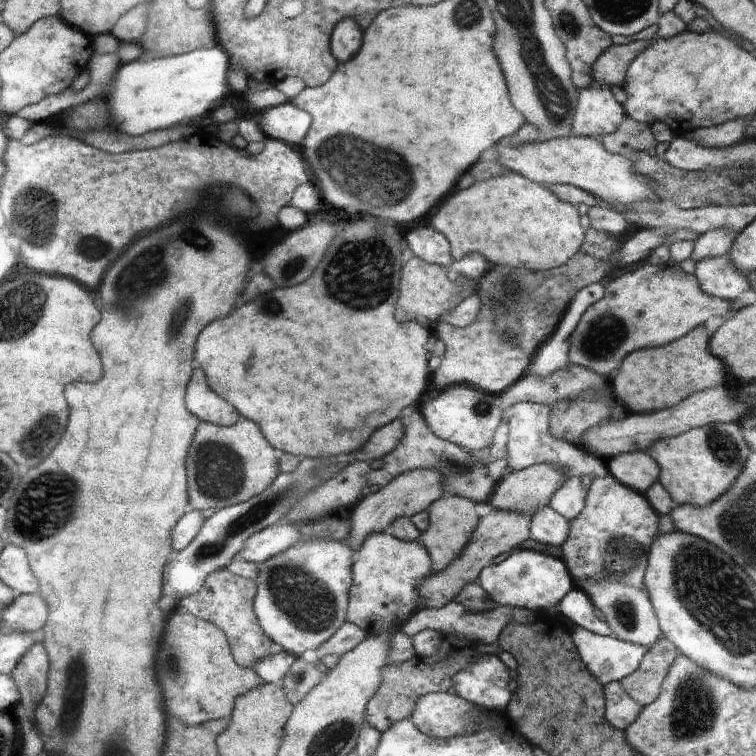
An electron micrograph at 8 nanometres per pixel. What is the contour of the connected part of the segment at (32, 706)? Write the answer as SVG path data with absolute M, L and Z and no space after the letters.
M36 644L32 648L32 652L28 656L24 656L12 674L12 678L16 680L21 692L22 706L26 708L26 714L30 716L35 728L36 711L48 692L50 666L52 666L52 662L50 662L48 648L44 644Z

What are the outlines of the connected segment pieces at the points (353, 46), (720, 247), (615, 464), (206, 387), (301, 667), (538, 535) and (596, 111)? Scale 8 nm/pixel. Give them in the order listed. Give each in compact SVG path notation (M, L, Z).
M352 18L340 20L332 35L332 52L335 53L337 64L352 60L362 42L362 25Z
M720 228L702 234L693 244L692 262L698 263L703 259L729 256L733 241L738 233L731 229Z
M644 451L620 453L606 464L610 475L634 493L645 493L659 481L659 464Z
M202 368L196 372L192 388L188 390L188 408L192 408L192 412L196 412L203 421L220 426L232 426L238 420L236 410L216 394Z
M301 656L298 660L299 662L280 682L292 704L302 702L311 688L314 688L324 678L324 674L316 668L316 664L304 661Z
M549 505L532 515L531 538L540 544L562 547L570 533L569 521Z
M594 82L580 92L578 106L575 108L572 135L600 139L603 135L617 132L620 127L620 122L624 120L624 110L622 110L622 106L616 102L614 94L610 92L610 87Z

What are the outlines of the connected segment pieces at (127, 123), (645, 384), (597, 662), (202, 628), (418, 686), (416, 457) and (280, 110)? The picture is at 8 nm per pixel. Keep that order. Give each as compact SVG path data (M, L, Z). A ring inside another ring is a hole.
M220 44L213 49L201 48L183 55L150 54L146 59L121 64L110 90L110 110L116 118L118 128L126 134L130 132L134 137L140 137L155 131L173 129L193 118L210 115L228 94L228 66L230 56L220 48Z
M700 326L688 332L688 336L674 340L674 344L632 352L632 356L624 360L624 368L618 369L620 374L616 372L611 377L613 396L629 413L644 414L674 406L694 392L720 386L724 382L724 366L710 354L708 340L710 336L704 326Z
M574 627L572 632L583 664L590 670L591 676L595 677L596 681L600 681L600 684L604 687L610 682L619 682L621 679L632 674L632 672L635 672L640 667L643 657L647 655L650 648L647 645L633 644L622 641L621 639L616 639L610 634L598 635L581 627Z
M174 614L168 622L168 636L164 636L164 648L160 648L160 686L168 700L168 714L180 718L186 726L200 726L212 720L220 720L234 714L235 700L254 691L262 682L259 673L253 668L244 668L234 659L230 642L223 629L214 622L208 622L194 614Z
M440 633L440 644L438 650L434 655L421 656L415 655L411 660L401 664L390 663L384 671L383 686L376 691L372 696L371 702L367 704L367 718L365 726L374 726L380 734L386 732L396 723L402 720L410 719L414 715L416 704L425 695L429 693L444 693L452 692L454 679L456 675L462 673L466 668L469 668L482 654L478 652L476 646L480 645L478 642L472 642L465 637L459 637L455 633Z
M418 408L412 410L410 416L406 416L402 423L405 427L405 434L401 444L383 456L384 465L382 468L371 469L366 474L366 484L375 489L387 485L406 472L415 469L435 469L438 473L443 473L443 480L446 481L444 494L457 495L480 503L486 508L487 501L490 500L496 484L490 477L487 466L475 460L474 454L470 451L435 436L434 431L422 418Z
M290 101L268 109L261 118L261 128L268 138L277 139L292 147L301 146L311 131L312 115L296 108Z

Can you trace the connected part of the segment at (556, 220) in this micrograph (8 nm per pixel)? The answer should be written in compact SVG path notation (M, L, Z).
M510 170L505 174L448 196L435 212L430 227L448 238L454 260L478 252L492 264L524 266L538 273L566 265L584 244L578 210L560 201L544 185Z

